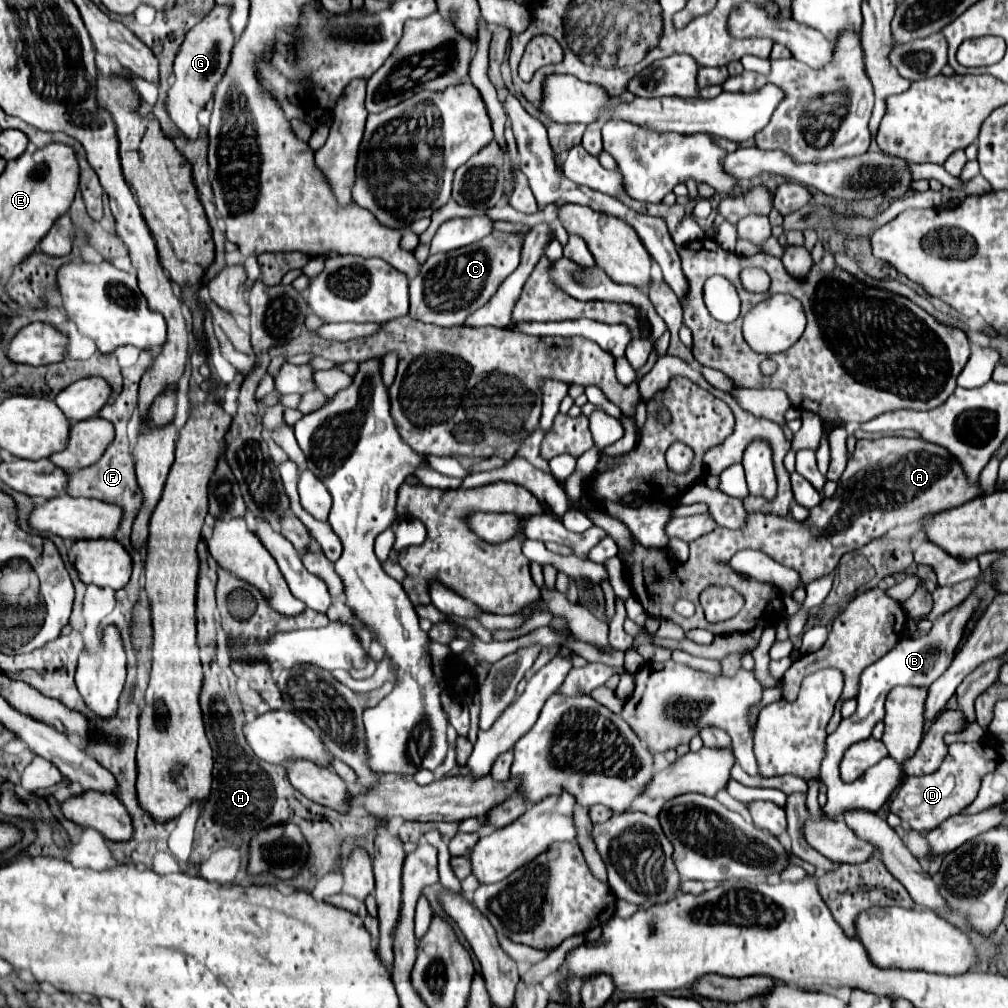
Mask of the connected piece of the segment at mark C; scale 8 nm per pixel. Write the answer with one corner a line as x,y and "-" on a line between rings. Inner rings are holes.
493,231
483,241
471,243
467,247
431,255
419,275
409,281
409,297
411,309
409,315
417,321
439,325
439,327
455,327
463,325
465,317
475,309
483,307
497,287
517,269
523,249
523,233
503,233

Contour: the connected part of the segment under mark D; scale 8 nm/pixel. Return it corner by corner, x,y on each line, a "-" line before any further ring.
953,743
949,745
949,753
943,759
941,767
935,773
921,777
905,777
899,791
893,795
889,803
889,811
899,815
903,825
913,831
927,833
927,829
935,829
939,821
945,821
951,815
961,813
969,807
979,791
979,781
983,773
989,773
999,763
999,755
993,747
983,743

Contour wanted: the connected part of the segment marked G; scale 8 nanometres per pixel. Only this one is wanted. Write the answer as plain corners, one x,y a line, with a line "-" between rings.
215,5
215,9
187,33
187,37
175,57
175,65
173,65
175,81
167,91
165,111
171,119
171,123
179,129
179,133
187,141
195,141
199,137
201,125
197,121
197,115
213,99
215,85
221,81
223,73
229,67
233,43
235,41
233,41
233,33
231,33
231,25
229,25
229,7

